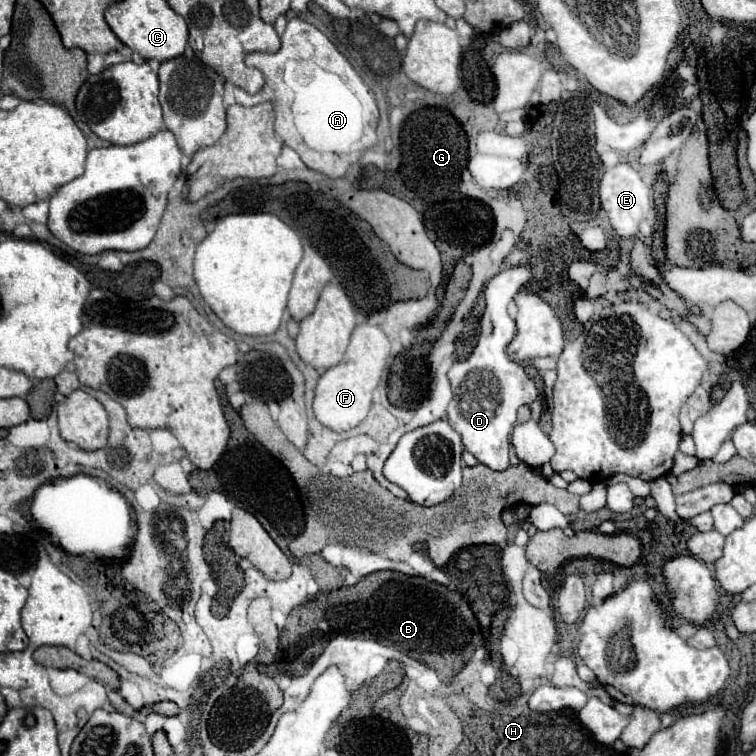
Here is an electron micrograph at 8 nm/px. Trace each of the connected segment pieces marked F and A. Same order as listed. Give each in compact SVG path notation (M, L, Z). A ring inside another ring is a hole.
M359 324L351 336L349 348L341 364L325 370L325 374L317 382L313 402L315 418L333 432L347 432L359 426L371 408L373 390L381 380L381 372L387 364L387 358L389 358L389 340L383 334L383 330L379 326Z
M293 18L287 22L287 30L281 36L281 48L275 54L251 52L245 56L247 68L263 72L263 88L255 94L247 94L231 82L223 82L223 106L225 106L225 130L227 130L227 108L233 104L255 106L271 102L275 120L273 132L293 148L307 168L321 172L329 178L343 178L347 168L355 164L361 154L377 144L377 122L379 110L375 94L361 80L349 60L331 44L331 40L317 30L313 24ZM313 64L317 64L317 82L313 82ZM335 76L335 82L333 82ZM323 82L323 94L321 92Z

